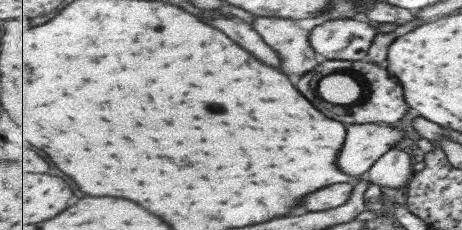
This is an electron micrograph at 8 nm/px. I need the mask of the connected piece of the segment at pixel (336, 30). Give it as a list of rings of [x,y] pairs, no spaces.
[[[359,18],[329,19],[311,31],[311,45],[321,59],[359,61],[366,59],[378,33],[367,20]]]

